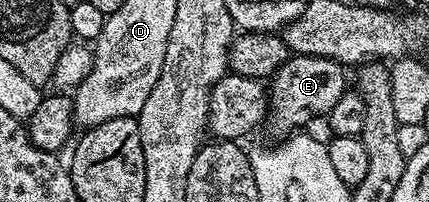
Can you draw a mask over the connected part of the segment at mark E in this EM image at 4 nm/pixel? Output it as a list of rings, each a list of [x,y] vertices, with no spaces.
[[[299,54],[292,56],[285,64],[273,74],[268,82],[268,122],[279,130],[279,135],[286,136],[297,131],[305,122],[310,122],[313,118],[329,115],[332,108],[336,108],[336,100],[347,93],[346,74],[341,65],[333,62],[331,58],[317,58],[311,54]]]

